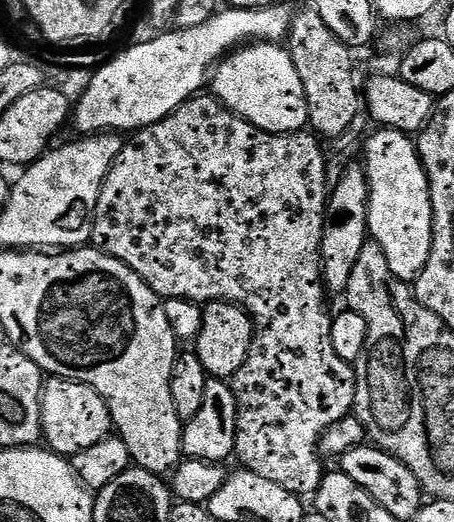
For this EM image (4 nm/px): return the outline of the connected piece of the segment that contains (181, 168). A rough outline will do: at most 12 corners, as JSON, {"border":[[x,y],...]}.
{"border":[[198,93],[122,146],[92,246],[253,321],[240,466],[298,497],[353,410],[322,140]]}

